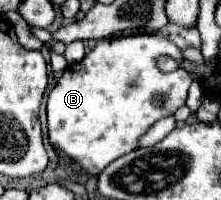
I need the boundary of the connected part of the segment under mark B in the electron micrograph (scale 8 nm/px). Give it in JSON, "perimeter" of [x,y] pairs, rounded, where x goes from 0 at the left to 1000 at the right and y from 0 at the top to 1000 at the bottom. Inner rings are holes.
{"perimeter":[[[724,155],[552,175],[552,185],[443,205],[434,235],[398,275],[380,275],[380,295],[362,315],[290,345],[253,435],[217,475],[217,535],[208,535],[208,555],[217,555],[217,675],[226,675],[226,715],[262,755],[281,755],[335,795],[344,825],[308,835],[335,875],[362,875],[371,855],[398,875],[452,875],[480,825],[498,825],[534,785],[606,755],[624,735],[624,685],[706,595],[778,575],[805,535],[833,525],[869,385],[824,335],[805,335],[769,375],[724,365],[706,335],[706,285],[724,285],[724,275],[769,275],[796,305],[833,295],[824,255]],[[715,475],[733,485],[733,525],[697,515],[697,495]]]}

